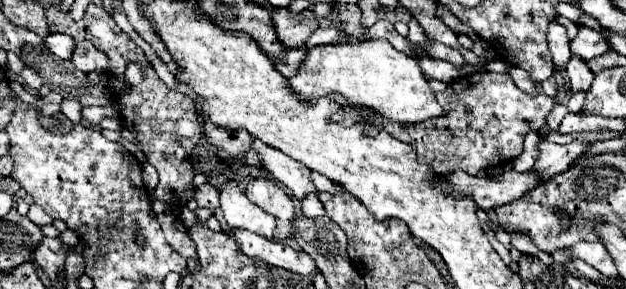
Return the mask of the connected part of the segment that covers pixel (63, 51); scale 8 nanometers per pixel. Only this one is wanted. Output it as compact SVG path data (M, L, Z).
M50 33L50 37L44 37L44 45L50 53L54 53L60 59L70 59L72 51L74 51L74 41L68 35L62 33Z

